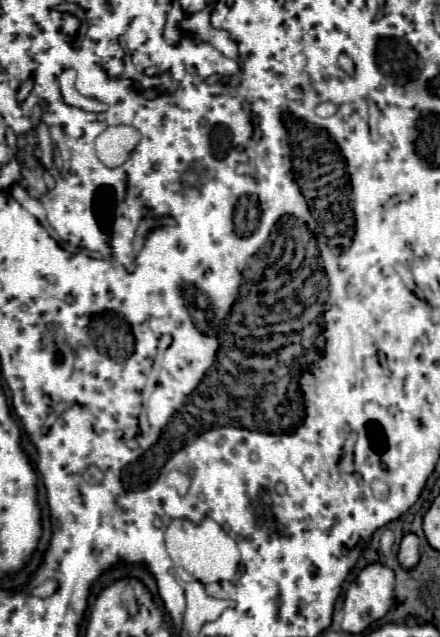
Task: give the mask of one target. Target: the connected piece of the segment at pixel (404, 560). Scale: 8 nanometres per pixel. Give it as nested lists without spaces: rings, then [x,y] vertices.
[[[407,534],[401,540],[397,558],[399,558],[399,564],[403,570],[413,570],[419,564],[419,538],[415,534]]]

